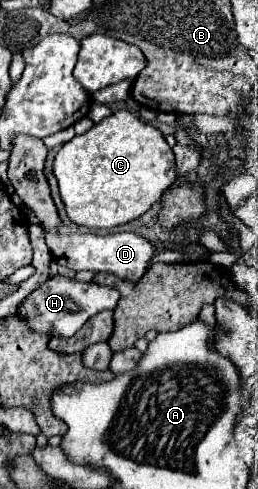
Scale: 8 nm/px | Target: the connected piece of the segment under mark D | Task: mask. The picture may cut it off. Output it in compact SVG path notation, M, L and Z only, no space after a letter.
M45 231L45 241L47 247L51 249L55 261L67 269L73 271L107 271L113 275L119 275L121 279L129 279L129 281L139 281L145 273L145 265L147 261L153 257L155 249L153 245L137 235L137 233L115 233L115 235L59 235L59 233L51 233Z

